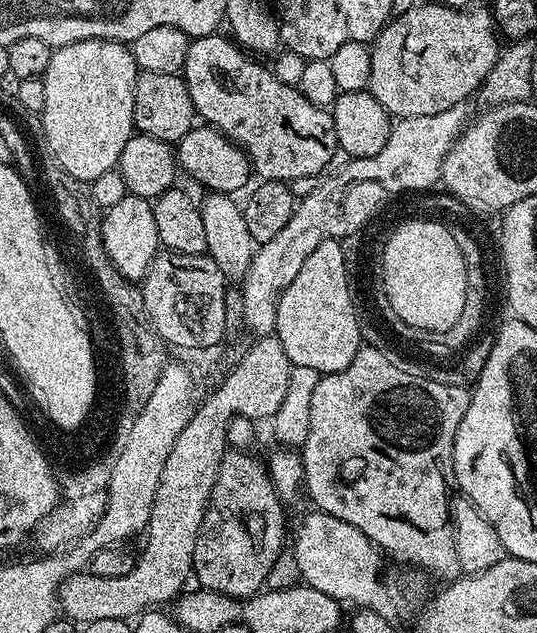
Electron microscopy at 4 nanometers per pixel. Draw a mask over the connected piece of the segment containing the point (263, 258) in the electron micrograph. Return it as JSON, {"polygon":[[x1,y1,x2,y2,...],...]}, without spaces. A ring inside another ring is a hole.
{"polygon":[[461,106,442,110,442,114,397,119,393,123,390,138,386,138,386,146,382,146,378,154,370,158,349,159,348,165,337,176,329,180,321,179,321,184,304,201,301,199,295,205,292,216,282,230,257,247,248,272,239,285,247,331,253,337,275,333,278,302,282,294,290,282,294,282,298,270,302,270,306,258,318,250,323,240,343,241,352,238,352,229,359,228,365,217,373,213,376,204,385,201,388,194,433,180,444,149,459,140,460,133,469,123,470,115,466,109]]}

